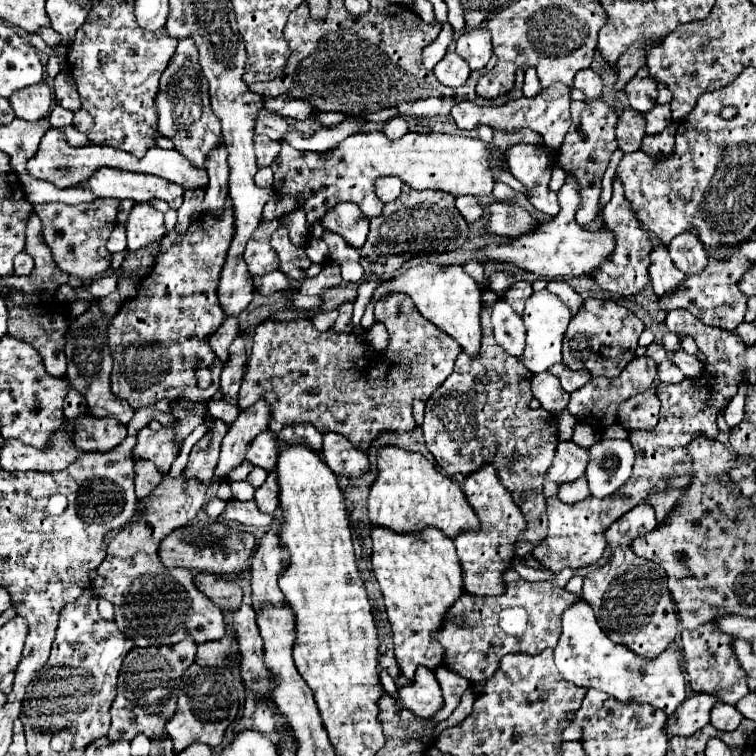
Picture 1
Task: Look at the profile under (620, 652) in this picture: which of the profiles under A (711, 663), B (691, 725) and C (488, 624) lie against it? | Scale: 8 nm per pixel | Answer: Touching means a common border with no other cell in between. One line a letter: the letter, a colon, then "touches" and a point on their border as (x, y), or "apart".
A: touches (683, 665)
B: touches (678, 709)
C: touches (560, 622)

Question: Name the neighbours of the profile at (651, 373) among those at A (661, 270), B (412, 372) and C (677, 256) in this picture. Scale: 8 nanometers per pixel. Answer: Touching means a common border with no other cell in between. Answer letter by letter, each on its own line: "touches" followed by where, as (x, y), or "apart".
A: apart
B: apart
C: apart

